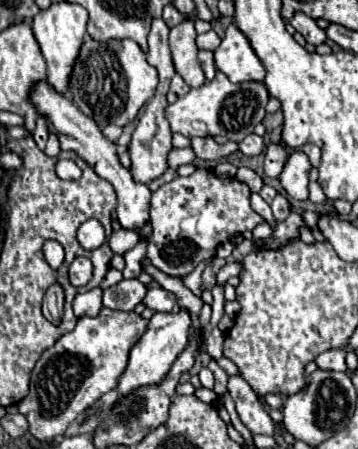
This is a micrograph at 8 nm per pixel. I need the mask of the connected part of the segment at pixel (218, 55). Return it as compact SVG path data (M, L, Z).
M232 22L226 28L226 36L222 38L222 44L218 50L214 50L216 68L228 76L232 82L262 82L264 80L264 66L256 52L252 50L248 38L242 34L242 30Z

